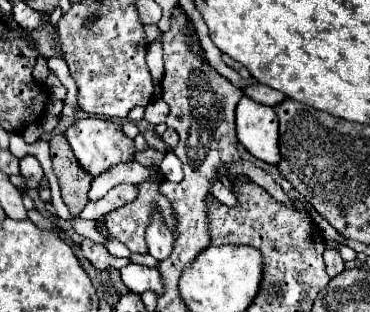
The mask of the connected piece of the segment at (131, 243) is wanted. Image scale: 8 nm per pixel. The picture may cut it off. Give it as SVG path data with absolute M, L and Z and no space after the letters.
M148 179L144 183L138 183L136 189L138 189L138 197L132 201L132 203L126 203L124 207L118 207L114 211L110 211L106 217L104 217L104 225L106 229L110 231L110 235L114 235L116 239L120 239L132 253L148 253L148 245L146 245L146 239L144 239L144 233L148 229L148 223L152 223L152 215L154 213L160 213L164 215L166 219L166 227L172 231L172 235L176 237L176 217L174 217L174 211L172 211L172 205L170 201L160 193L160 183L162 179Z

